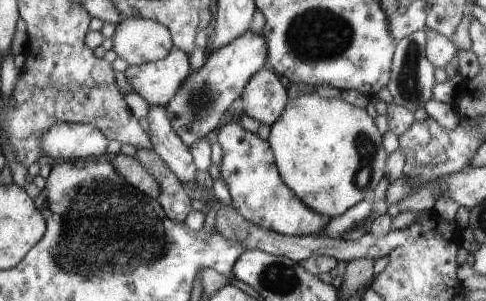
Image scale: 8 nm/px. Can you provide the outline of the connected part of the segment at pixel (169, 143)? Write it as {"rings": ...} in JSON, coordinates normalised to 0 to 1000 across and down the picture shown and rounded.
{"rings":[[[309,349],[302,389],[307,395],[305,449],[311,449],[311,478],[333,535],[379,615],[405,608],[407,558],[399,548],[389,485],[358,442],[342,359],[329,349]]]}

